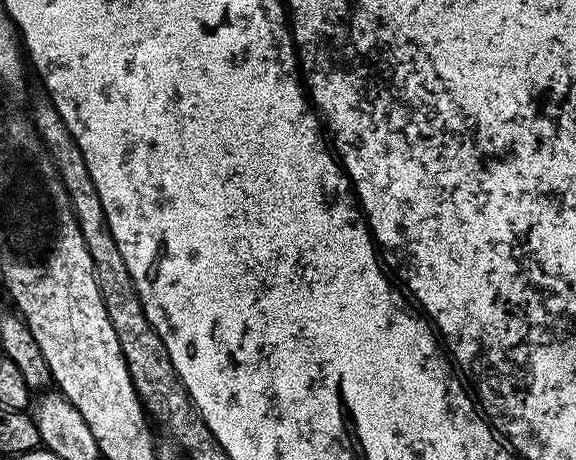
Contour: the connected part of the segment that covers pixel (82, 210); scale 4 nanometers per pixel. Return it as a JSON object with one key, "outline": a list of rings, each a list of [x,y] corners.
{"outline":[[[42,100],[35,103],[31,121],[49,155],[53,157],[55,168],[69,193],[79,232],[83,232],[83,244],[87,244],[87,252],[91,252],[99,296],[103,296],[103,308],[107,308],[111,328],[115,328],[115,336],[119,336],[119,348],[131,372],[137,395],[141,397],[141,405],[158,427],[167,422],[177,434],[177,385],[181,382],[181,377],[175,372],[175,364],[171,364],[171,356],[167,356],[167,348],[159,332],[143,312],[143,304],[131,280],[131,272],[127,272],[127,264],[123,264],[119,244],[115,244],[115,236],[111,236],[111,228],[103,212],[103,200],[99,200],[99,192],[95,192],[95,180],[91,180],[91,172],[87,172],[83,152],[79,152],[79,144],[75,144],[67,124],[63,124],[52,102]]]}

